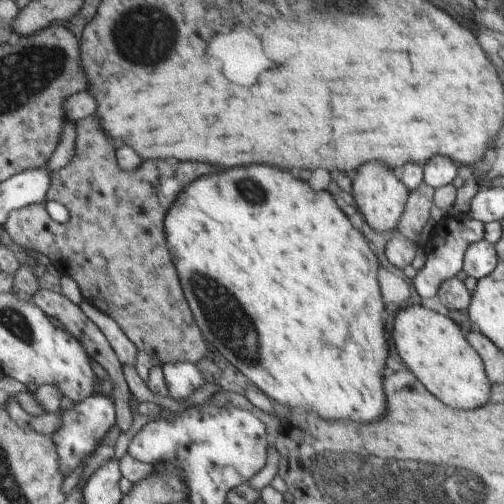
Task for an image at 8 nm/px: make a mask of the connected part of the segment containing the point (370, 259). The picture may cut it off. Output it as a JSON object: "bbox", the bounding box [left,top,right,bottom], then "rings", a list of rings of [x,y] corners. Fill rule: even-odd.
{"bbox":[163,164,388,423],"rings":[[[250,164],[250,166],[238,166],[228,168],[220,172],[210,172],[198,182],[186,185],[181,190],[182,198],[174,201],[174,210],[166,213],[163,225],[166,226],[166,242],[170,242],[169,250],[174,250],[174,258],[178,258],[178,272],[182,274],[182,290],[186,290],[186,300],[190,302],[193,314],[198,314],[198,326],[202,326],[205,337],[217,348],[226,360],[229,360],[240,372],[244,372],[262,392],[284,406],[290,406],[294,410],[296,406],[304,406],[308,411],[318,410],[322,418],[329,421],[345,420],[357,423],[374,422],[386,412],[386,396],[382,392],[382,364],[388,356],[388,344],[384,336],[384,302],[380,296],[378,286],[378,260],[372,254],[372,250],[366,246],[364,236],[350,224],[350,220],[344,216],[344,212],[336,206],[334,198],[328,192],[316,192],[308,186],[308,182],[294,178],[290,172],[280,170],[276,166],[268,164]],[[238,324],[248,326],[246,332],[246,354],[244,354],[244,328],[238,336]]]}

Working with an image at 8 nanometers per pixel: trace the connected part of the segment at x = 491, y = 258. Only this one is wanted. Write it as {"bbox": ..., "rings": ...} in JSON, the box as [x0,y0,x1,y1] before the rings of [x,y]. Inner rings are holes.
{"bbox":[463,239,497,280],"rings":[[[482,239],[466,249],[463,258],[463,270],[467,276],[473,276],[478,280],[492,274],[497,262],[495,245]]]}

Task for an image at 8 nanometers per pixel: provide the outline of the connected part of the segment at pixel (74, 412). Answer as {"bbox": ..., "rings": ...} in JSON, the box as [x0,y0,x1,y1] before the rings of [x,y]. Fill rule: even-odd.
{"bbox":[51,393,116,477],"rings":[[[94,393],[92,397],[68,405],[67,408],[60,409],[60,427],[51,434],[51,438],[56,443],[57,453],[60,455],[59,471],[64,477],[70,476],[85,458],[89,458],[97,450],[100,438],[112,428],[116,423],[116,410],[114,404],[99,394]]]}

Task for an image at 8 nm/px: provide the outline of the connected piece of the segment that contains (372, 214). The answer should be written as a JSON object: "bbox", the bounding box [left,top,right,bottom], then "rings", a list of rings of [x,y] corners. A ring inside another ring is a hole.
{"bbox":[352,161,410,232],"rings":[[[384,161],[366,162],[356,170],[356,176],[352,178],[353,204],[364,216],[368,225],[377,232],[397,229],[409,197],[410,190],[397,171]]]}

